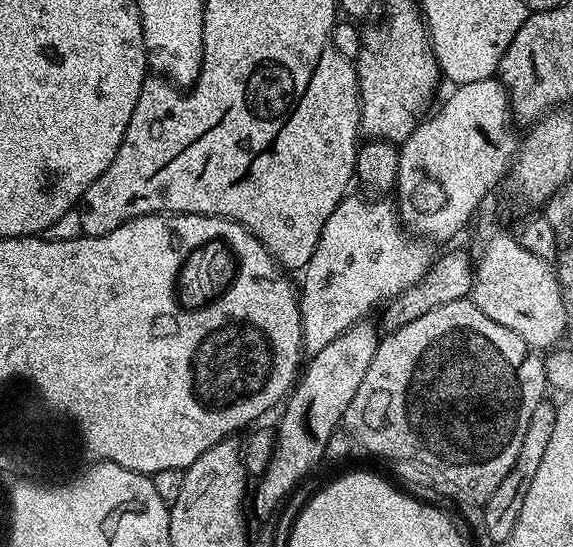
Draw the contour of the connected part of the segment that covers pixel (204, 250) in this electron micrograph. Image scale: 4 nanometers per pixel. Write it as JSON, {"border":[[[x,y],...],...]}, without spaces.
{"border":[[[212,234],[212,238],[196,242],[196,246],[180,258],[176,274],[172,274],[172,302],[176,302],[176,310],[180,310],[180,314],[204,314],[204,310],[220,306],[220,302],[232,294],[232,286],[240,282],[240,270],[244,270],[244,262],[240,262],[240,250],[232,246],[232,234]]]}

